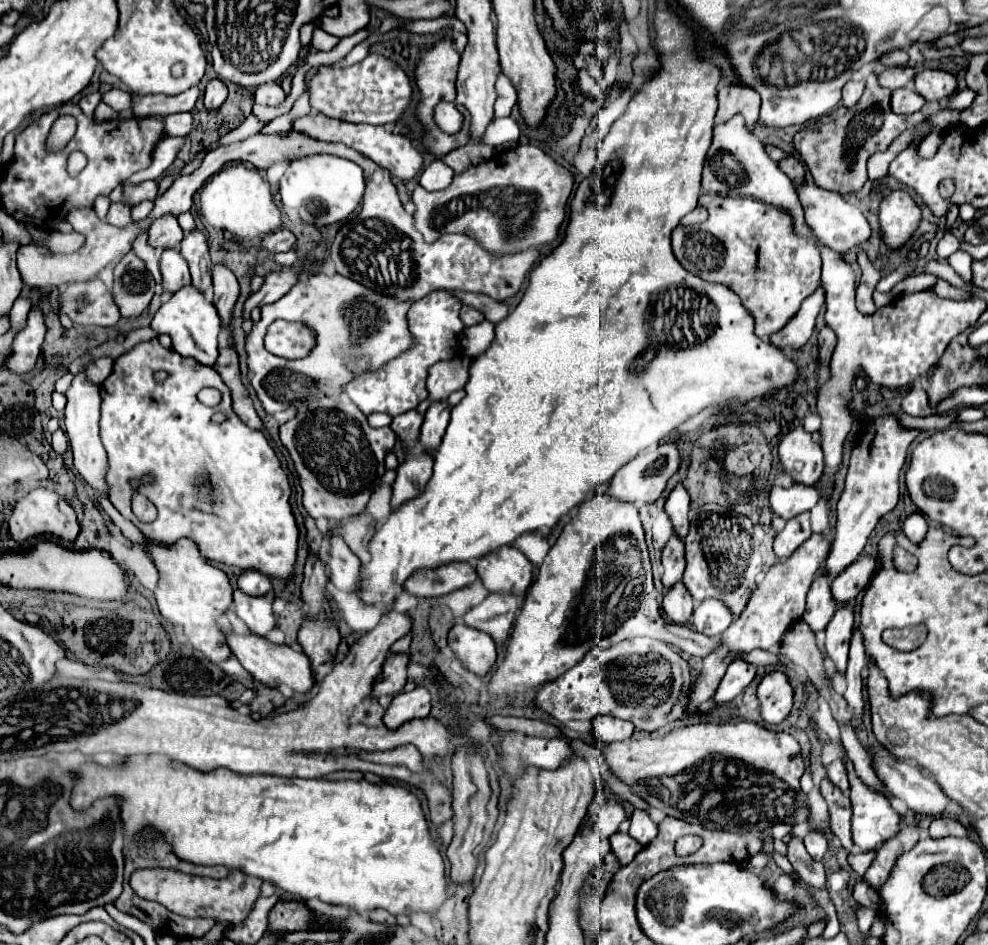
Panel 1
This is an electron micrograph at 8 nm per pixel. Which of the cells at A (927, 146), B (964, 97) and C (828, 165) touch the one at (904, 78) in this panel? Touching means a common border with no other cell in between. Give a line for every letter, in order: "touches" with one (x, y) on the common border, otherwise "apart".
A: apart
B: apart
C: touches (882, 86)

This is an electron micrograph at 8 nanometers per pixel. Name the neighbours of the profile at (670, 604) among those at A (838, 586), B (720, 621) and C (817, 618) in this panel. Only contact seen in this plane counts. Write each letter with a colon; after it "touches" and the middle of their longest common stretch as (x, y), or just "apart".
A: apart
B: touches (692, 611)
C: apart

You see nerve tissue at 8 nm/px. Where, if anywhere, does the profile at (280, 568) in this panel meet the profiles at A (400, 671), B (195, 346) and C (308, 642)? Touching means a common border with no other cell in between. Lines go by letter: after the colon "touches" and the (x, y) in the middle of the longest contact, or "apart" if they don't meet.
A: apart
B: touches (191, 357)
C: apart

